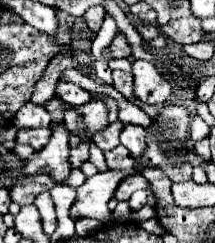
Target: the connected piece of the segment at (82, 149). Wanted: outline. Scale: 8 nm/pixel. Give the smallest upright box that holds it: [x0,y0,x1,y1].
[69,137,89,169]

